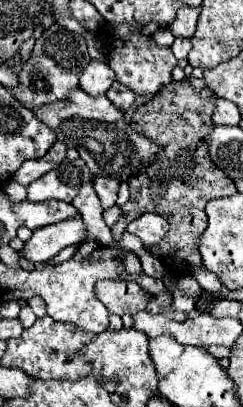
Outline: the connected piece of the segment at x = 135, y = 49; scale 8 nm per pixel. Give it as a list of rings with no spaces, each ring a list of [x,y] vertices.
[[[108,25],[114,41],[108,43],[110,53],[110,69],[116,73],[116,81],[132,89],[136,95],[152,99],[160,87],[172,81],[172,69],[178,65],[176,57],[168,47],[158,47],[154,41],[142,33],[138,33],[140,25]]]

